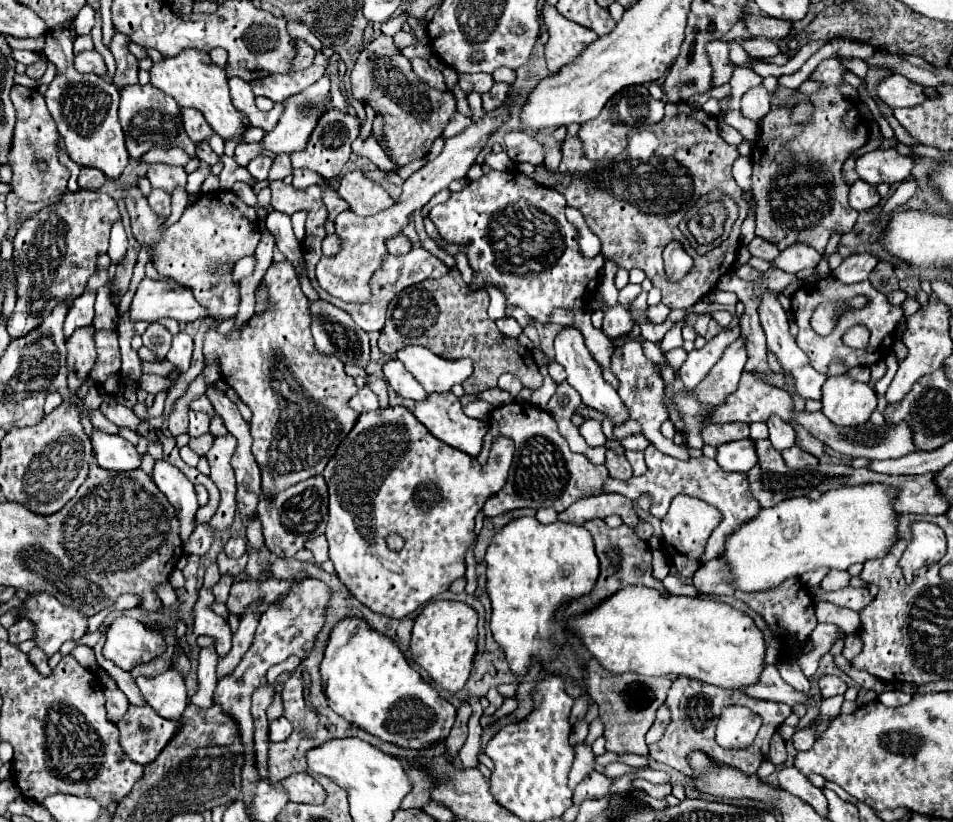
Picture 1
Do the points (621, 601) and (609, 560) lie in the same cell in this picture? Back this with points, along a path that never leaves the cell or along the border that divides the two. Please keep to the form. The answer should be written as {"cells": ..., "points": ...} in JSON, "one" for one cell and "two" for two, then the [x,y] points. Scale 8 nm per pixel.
{"cells":"two","points":[[570,619],[577,615],[590,613],[606,598],[630,586],[647,586],[661,593],[667,592]]}

